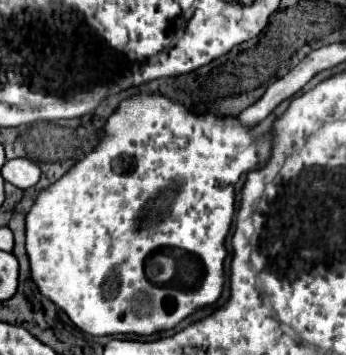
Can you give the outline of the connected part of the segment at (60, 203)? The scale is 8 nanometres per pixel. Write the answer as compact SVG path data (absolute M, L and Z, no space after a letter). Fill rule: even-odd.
M135 95L125 101L121 101L119 109L107 119L105 125L105 137L99 141L99 145L81 159L67 175L63 175L55 185L41 191L35 205L27 213L27 255L31 261L31 277L37 283L39 291L49 297L59 309L63 309L69 319L85 333L101 337L101 335L121 335L121 333L135 333L135 335L151 335L165 329L173 329L179 321L183 321L187 315L191 315L197 307L213 305L223 287L223 259L227 255L225 251L225 237L229 233L229 225L233 219L233 201L235 201L235 183L245 173L257 167L257 155L255 147L249 137L249 129L241 125L235 117L215 117L215 115L195 115L189 107L161 97L161 95ZM161 249L183 249L189 253L197 253L203 263L203 279L201 285L193 291L181 291L169 285L153 285L145 277L145 259Z

